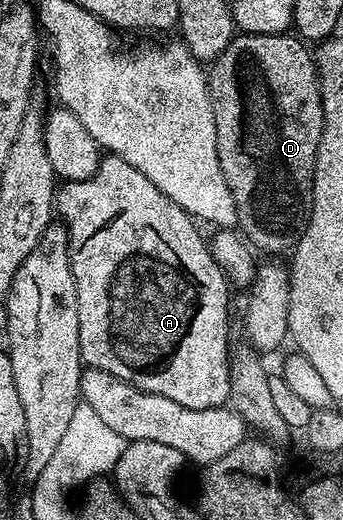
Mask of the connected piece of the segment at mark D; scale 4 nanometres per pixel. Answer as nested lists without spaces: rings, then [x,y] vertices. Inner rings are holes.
[[[287,32],[240,33],[220,52],[209,70],[217,124],[217,160],[235,201],[237,226],[242,237],[256,251],[264,250],[267,256],[294,251],[311,215],[315,161],[323,131],[323,94],[319,91],[316,59],[306,49],[310,50]]]

